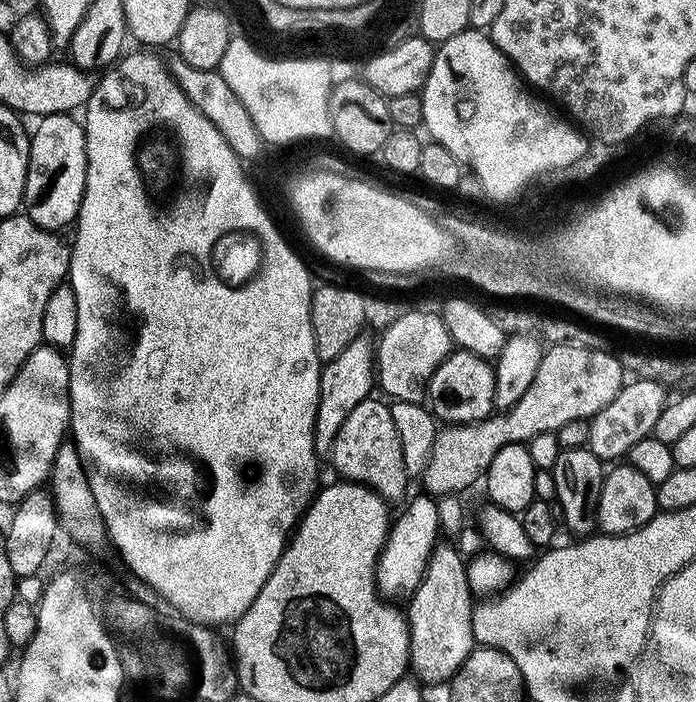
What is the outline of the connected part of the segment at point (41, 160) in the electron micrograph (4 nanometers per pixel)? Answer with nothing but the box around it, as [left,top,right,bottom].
[22,112,87,233]

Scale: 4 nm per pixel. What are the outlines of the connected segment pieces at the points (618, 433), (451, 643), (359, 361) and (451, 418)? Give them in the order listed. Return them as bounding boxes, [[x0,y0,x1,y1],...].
[[586,378,666,462],[408,543,477,686],[314,338,374,458],[426,350,496,425]]

